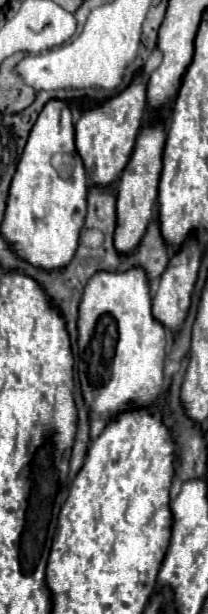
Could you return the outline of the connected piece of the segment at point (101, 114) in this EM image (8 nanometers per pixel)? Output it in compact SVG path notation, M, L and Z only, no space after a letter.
M137 74L123 92L119 92L117 96L105 100L95 108L85 108L81 112L75 124L75 144L79 156L83 158L85 170L89 172L91 184L111 186L119 178L119 172L125 168L133 152L139 128L145 120L145 108L147 108L147 86L145 78Z

